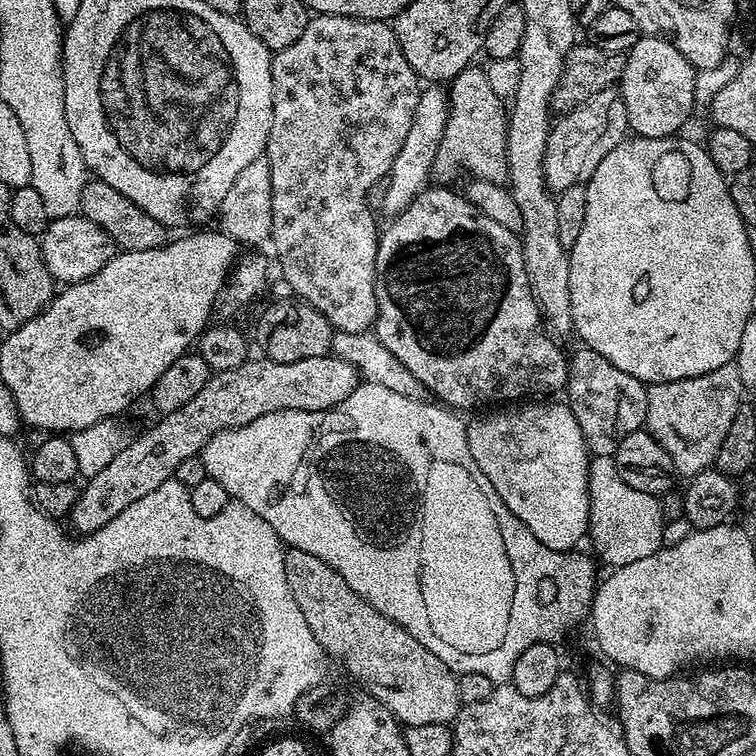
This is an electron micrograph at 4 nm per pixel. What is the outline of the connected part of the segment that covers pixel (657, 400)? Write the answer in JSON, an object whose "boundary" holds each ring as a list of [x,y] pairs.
{"boundary":[[[735,363],[718,366],[718,370],[694,378],[650,384],[647,389],[646,431],[664,447],[666,454],[670,454],[677,477],[691,478],[713,467],[718,449],[726,438],[726,430],[730,430],[730,422],[734,422],[734,414],[740,412],[746,396]]]}

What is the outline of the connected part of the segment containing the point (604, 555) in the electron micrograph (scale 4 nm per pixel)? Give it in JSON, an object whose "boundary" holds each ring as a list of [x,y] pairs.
{"boundary":[[[592,456],[588,461],[588,515],[587,539],[592,540],[591,551],[612,568],[621,568],[630,562],[650,558],[664,544],[666,515],[661,497],[651,496],[622,482],[615,456]]]}

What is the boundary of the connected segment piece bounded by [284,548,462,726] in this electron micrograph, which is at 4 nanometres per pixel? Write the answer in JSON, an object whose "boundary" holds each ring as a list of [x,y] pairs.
{"boundary":[[[288,548],[284,554],[286,562],[286,582],[290,585],[290,594],[294,594],[294,602],[302,610],[302,618],[306,618],[306,626],[310,626],[310,634],[320,643],[320,651],[325,657],[337,660],[354,679],[368,687],[367,695],[373,700],[382,702],[404,726],[434,726],[435,724],[451,725],[460,713],[461,703],[458,698],[458,676],[452,669],[438,658],[438,654],[430,654],[418,638],[414,638],[398,622],[386,618],[366,598],[354,594],[350,586],[346,586],[346,578],[338,574],[338,570],[330,570],[322,558],[314,558],[314,554],[306,554],[306,550]]]}

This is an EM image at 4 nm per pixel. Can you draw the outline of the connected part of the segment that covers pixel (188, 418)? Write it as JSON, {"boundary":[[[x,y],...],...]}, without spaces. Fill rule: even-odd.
{"boundary":[[[331,354],[302,358],[302,362],[259,359],[250,358],[234,370],[209,375],[206,386],[202,386],[182,410],[163,413],[153,428],[146,429],[141,436],[133,435],[127,446],[103,470],[87,477],[85,484],[88,485],[79,489],[70,513],[71,531],[76,534],[97,532],[110,522],[110,518],[118,518],[126,506],[158,490],[162,482],[173,479],[184,459],[201,455],[206,442],[210,442],[214,434],[227,428],[246,426],[254,422],[254,418],[278,410],[321,412],[333,408],[338,402],[346,402],[346,398],[350,398],[362,383],[358,370],[350,366],[350,362]]]}

